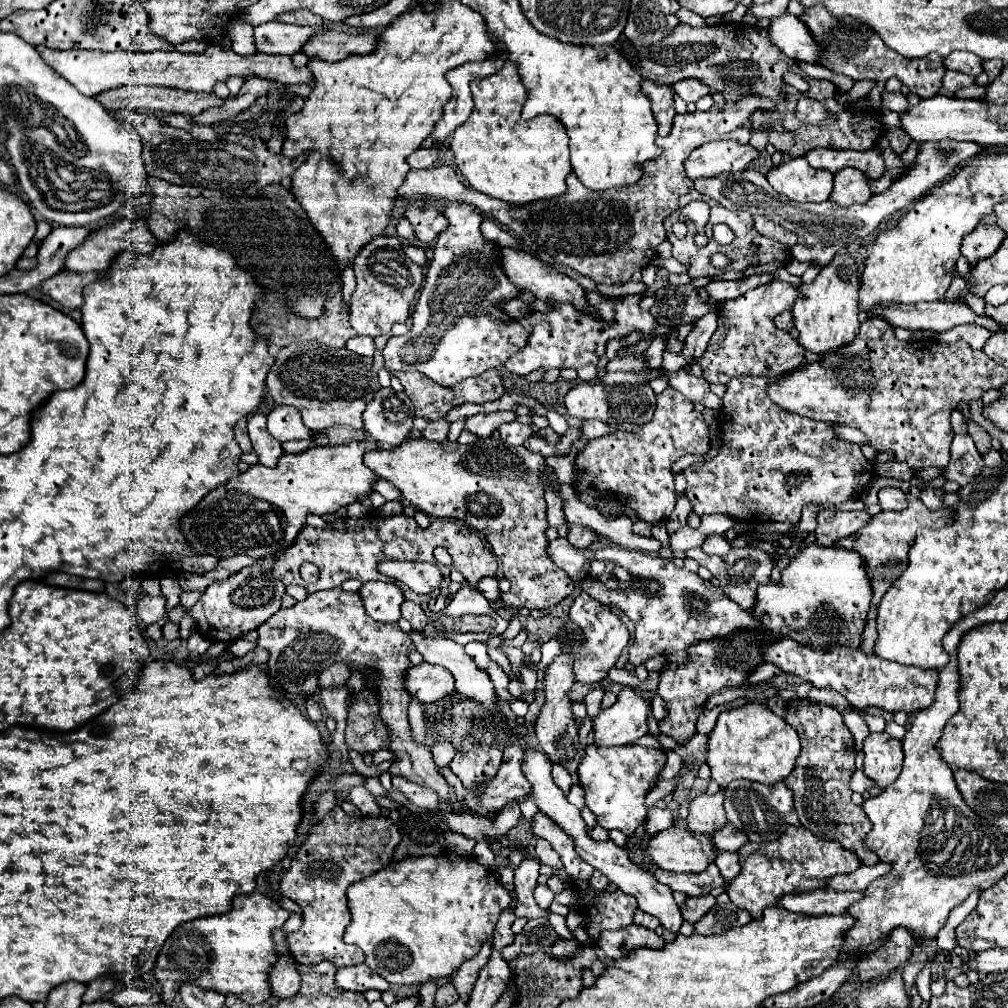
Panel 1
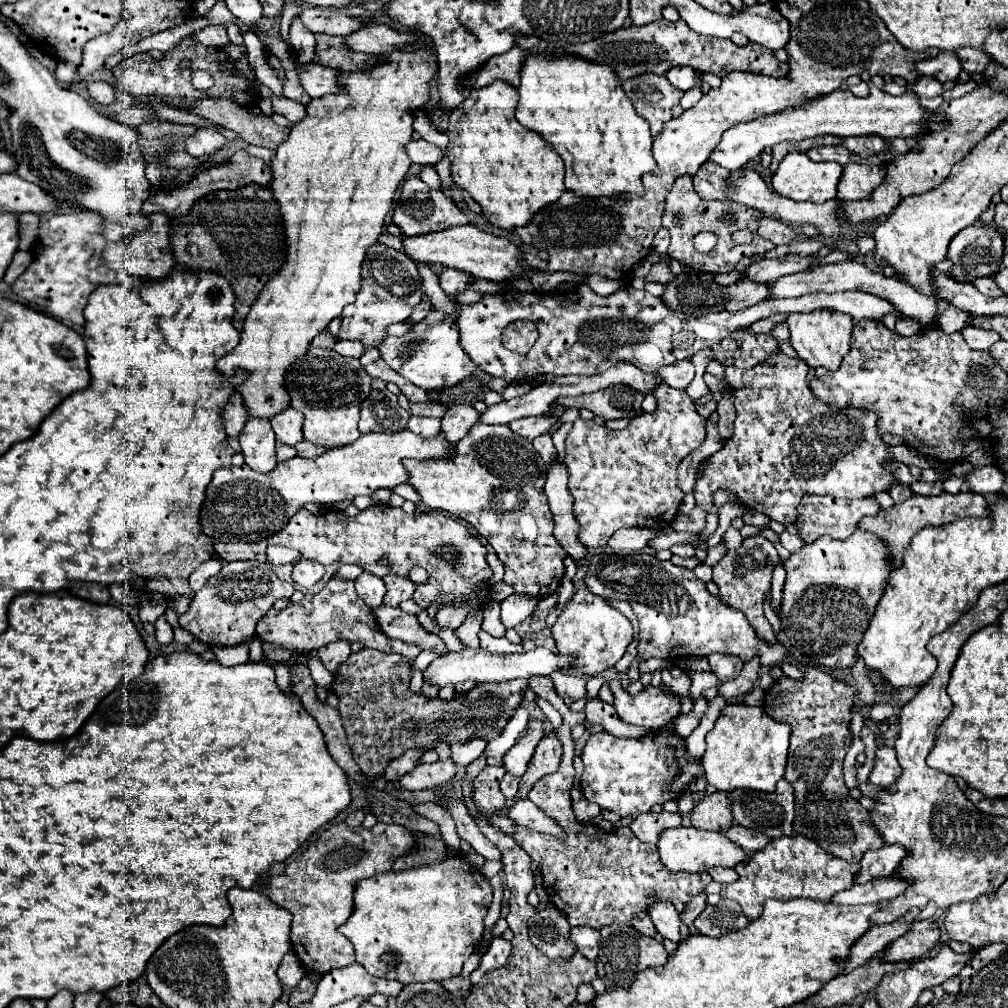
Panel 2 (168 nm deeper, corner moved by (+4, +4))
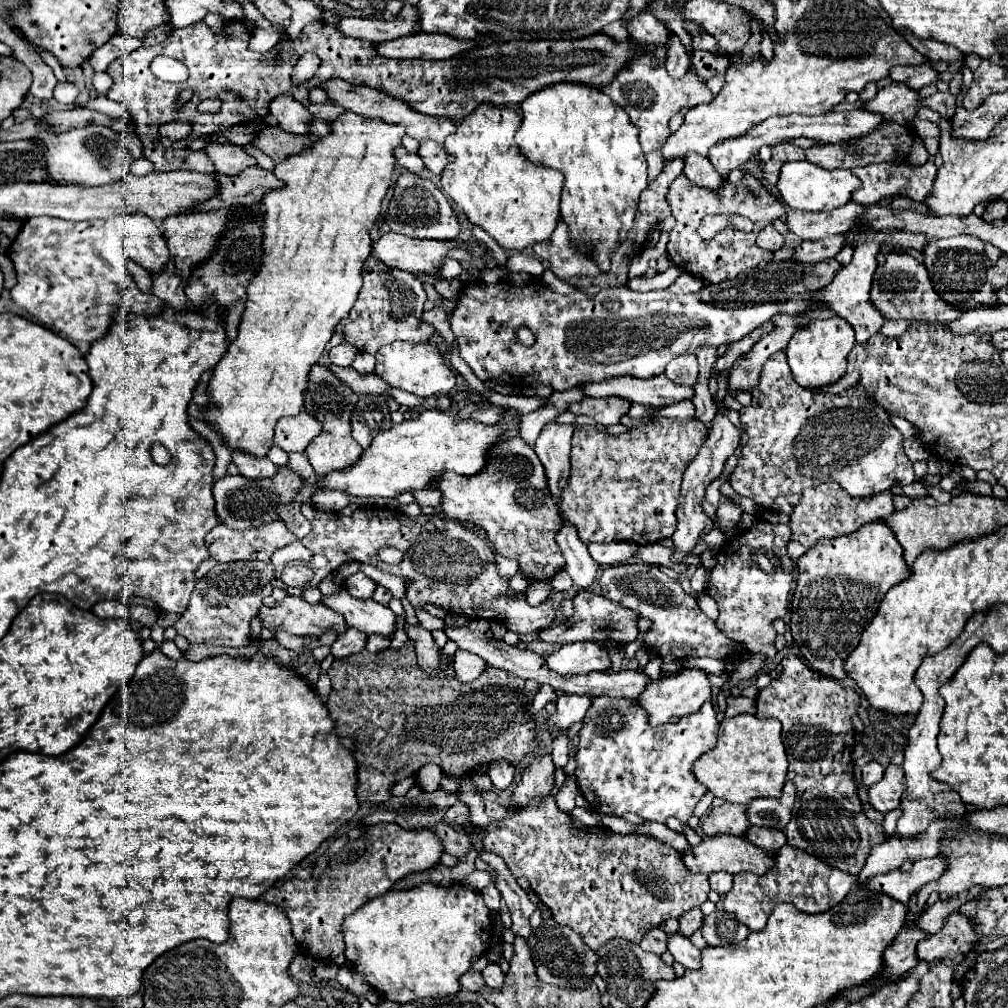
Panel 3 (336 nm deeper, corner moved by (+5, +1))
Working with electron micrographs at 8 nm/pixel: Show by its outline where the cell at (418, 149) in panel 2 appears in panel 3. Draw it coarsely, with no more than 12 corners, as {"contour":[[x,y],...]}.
{"contour":[[422,141],[418,155],[434,175],[448,163],[444,147]]}

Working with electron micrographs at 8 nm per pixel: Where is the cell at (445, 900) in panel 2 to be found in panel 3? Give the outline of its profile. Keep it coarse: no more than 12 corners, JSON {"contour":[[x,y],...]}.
{"contour":[[422,883],[344,919],[348,963],[396,1003],[460,991],[492,919]]}

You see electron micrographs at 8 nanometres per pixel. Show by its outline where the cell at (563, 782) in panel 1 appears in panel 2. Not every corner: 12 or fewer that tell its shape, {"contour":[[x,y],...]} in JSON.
{"contour":[[573,726],[529,800],[567,828],[509,834],[571,926],[631,924],[687,904],[707,872],[667,870],[627,826],[575,820]]}

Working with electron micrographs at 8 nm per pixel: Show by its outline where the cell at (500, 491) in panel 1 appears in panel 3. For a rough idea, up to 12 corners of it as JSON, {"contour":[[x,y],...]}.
{"contour":[[520,437],[432,485],[528,579],[564,569],[544,467]]}

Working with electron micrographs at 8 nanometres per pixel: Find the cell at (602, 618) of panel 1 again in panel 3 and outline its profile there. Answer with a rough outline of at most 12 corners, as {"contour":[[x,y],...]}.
{"contour":[[582,591],[574,615],[542,641],[594,641],[606,651],[638,635],[638,615]]}

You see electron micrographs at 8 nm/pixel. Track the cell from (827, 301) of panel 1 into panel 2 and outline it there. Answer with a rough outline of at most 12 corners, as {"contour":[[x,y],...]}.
{"contour":[[815,310],[787,324],[799,360],[839,368],[851,316]]}

